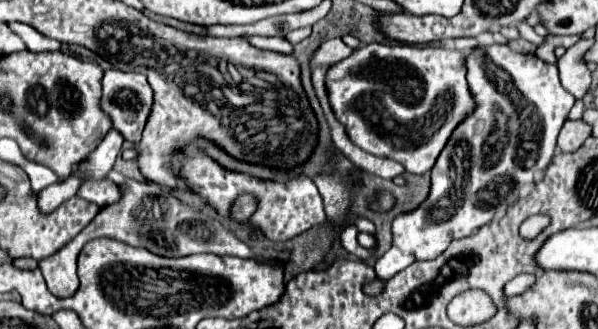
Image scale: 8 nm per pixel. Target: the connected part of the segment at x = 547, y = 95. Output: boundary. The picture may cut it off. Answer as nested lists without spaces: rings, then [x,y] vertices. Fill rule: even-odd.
[[[506,44],[476,46],[466,54],[468,68],[468,86],[474,98],[474,110],[454,128],[446,148],[440,152],[432,168],[432,184],[428,198],[410,212],[400,212],[392,220],[392,246],[378,258],[374,270],[380,278],[392,278],[396,272],[420,260],[438,258],[452,240],[470,236],[476,228],[488,224],[496,212],[506,212],[518,196],[524,184],[534,182],[534,174],[544,170],[556,148],[556,136],[562,124],[568,118],[568,112],[574,104],[574,96],[560,84],[558,70],[554,64],[540,60],[534,54],[512,52]],[[458,164],[458,188],[452,180],[452,168]]]

